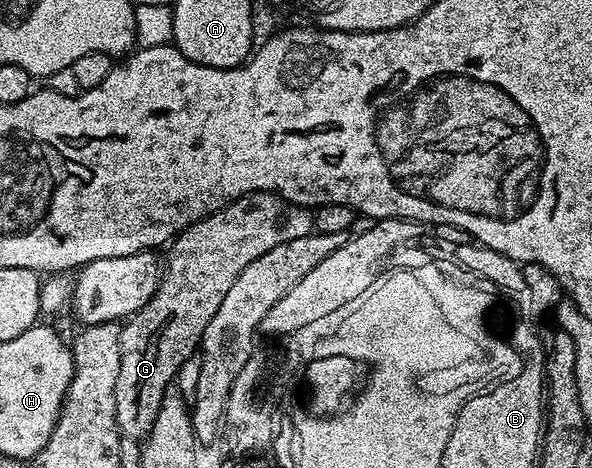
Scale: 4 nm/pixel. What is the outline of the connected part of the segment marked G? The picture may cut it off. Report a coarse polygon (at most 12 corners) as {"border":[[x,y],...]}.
{"border":[[251,192],[175,236],[120,329],[116,425],[139,441],[234,278],[312,231]]}

